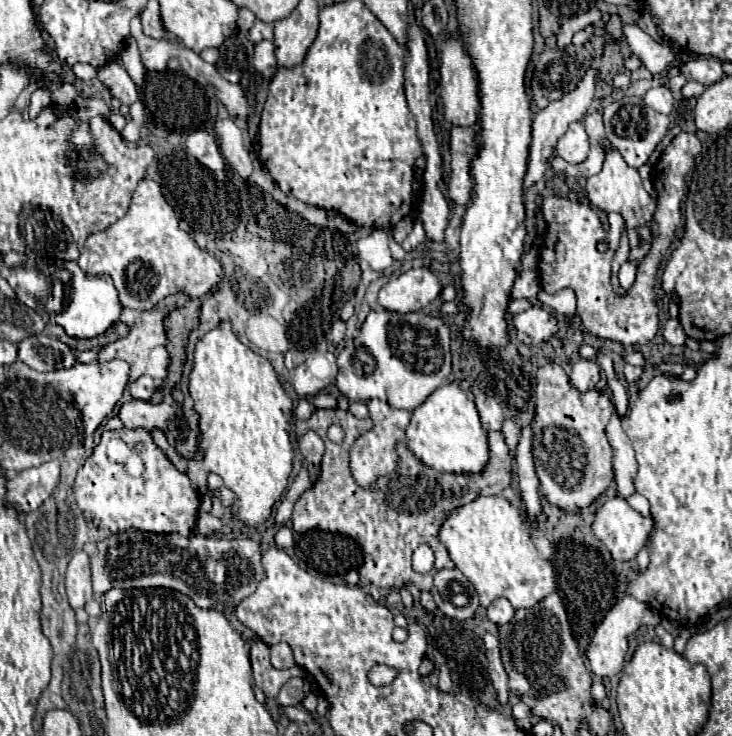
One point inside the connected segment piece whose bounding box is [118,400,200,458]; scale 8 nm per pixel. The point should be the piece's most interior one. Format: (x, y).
(179, 422)

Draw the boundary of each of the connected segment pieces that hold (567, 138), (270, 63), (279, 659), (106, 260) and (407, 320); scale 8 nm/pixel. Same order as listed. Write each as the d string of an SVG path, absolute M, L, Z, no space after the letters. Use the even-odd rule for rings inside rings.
M572 122L568 132L558 140L556 144L556 154L564 158L570 164L580 164L588 156L588 134L584 130L582 122Z
M268 40L256 44L252 64L254 64L254 68L256 68L264 78L270 80L270 78L276 74L276 70L278 70L276 56L274 56L274 44L268 42Z
M280 642L280 644L272 646L272 666L274 668L294 666L294 656L292 656L292 650L290 650L290 646L286 642Z
M144 178L132 196L126 216L108 230L88 236L78 266L86 274L112 276L120 302L128 310L152 310L162 298L176 292L194 290L194 296L206 296L222 282L222 264L214 254L198 248L178 228L178 222L180 218L162 196L160 186Z
M376 308L376 310L372 310L370 314L368 314L368 318L366 318L366 322L362 324L362 328L360 328L360 336L356 336L354 338L354 346L356 346L356 352L354 352L354 356L342 356L342 360L338 362L338 368L340 368L340 372L338 372L338 376L336 376L336 386L338 386L338 390L348 398L348 400L370 400L374 398L378 398L380 400L385 400L390 404L390 406L394 406L394 408L404 408L404 410L414 410L414 408L418 408L446 378L448 378L448 374L450 374L450 330L448 330L448 326L444 324L444 320L442 318L434 318L434 316L426 316L424 312L410 312L410 314L398 314L398 312L390 312L390 310L384 310L384 308Z

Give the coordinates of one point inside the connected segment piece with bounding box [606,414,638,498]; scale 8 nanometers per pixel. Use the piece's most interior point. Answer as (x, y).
(625, 466)

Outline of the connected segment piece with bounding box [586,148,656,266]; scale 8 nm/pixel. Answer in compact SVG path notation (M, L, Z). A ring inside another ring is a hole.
M610 150L606 152L606 160L604 160L604 168L602 172L598 172L596 176L590 176L586 180L586 190L588 190L588 200L592 206L604 210L604 212L618 212L622 214L622 218L626 220L628 226L628 240L630 240L630 254L628 254L628 262L638 266L638 262L642 262L642 258L646 258L646 254L650 252L650 242L644 242L638 236L638 228L646 226L650 228L652 218L654 218L654 210L656 210L656 200L644 190L642 180L638 176L636 168L630 168L624 158L620 156L618 150Z

